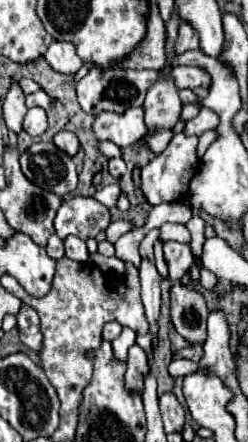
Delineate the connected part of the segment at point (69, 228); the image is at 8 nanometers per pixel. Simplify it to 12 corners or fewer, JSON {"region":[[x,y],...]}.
{"region":[[94,197],[64,201],[54,219],[60,239],[96,237],[110,211]]}

